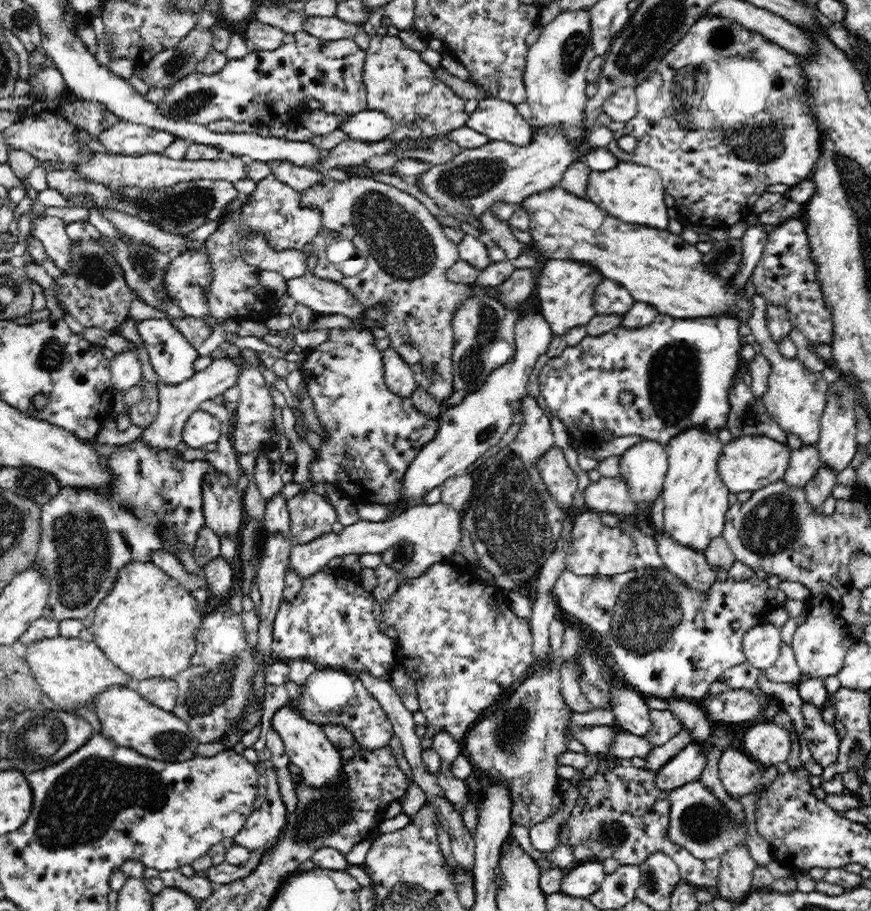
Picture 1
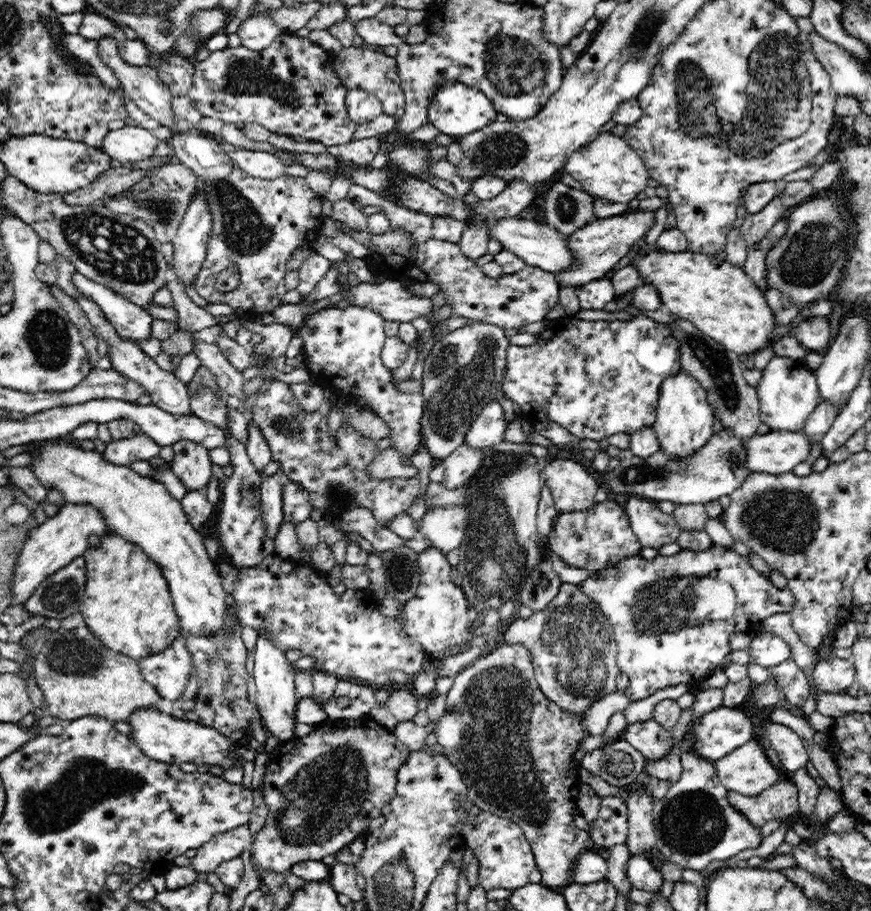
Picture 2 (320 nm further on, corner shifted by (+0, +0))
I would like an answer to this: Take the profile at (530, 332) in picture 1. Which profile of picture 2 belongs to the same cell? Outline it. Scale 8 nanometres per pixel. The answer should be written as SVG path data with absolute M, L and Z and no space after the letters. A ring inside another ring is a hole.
M492 400L473 420L464 436L464 443L481 449L494 446L494 444L504 441L506 426L508 426L508 422L504 417L502 407L497 400Z

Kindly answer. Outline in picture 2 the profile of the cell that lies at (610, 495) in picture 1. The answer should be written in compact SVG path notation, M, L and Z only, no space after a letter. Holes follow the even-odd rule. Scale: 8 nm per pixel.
M730 427L714 433L691 455L674 459L662 449L646 458L628 456L618 467L608 474L608 487L616 494L634 495L642 499L659 502L670 500L678 504L706 504L719 500L721 496L731 496L752 472L744 467L746 447Z

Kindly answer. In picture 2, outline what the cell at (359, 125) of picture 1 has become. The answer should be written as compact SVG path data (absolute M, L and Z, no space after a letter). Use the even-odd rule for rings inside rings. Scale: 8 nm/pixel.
M348 89L345 105L349 118L358 125L370 122L383 113L380 99L364 89Z

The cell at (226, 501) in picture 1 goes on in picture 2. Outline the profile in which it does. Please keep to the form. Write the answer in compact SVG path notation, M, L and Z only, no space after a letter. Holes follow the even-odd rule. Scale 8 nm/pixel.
M179 440L171 444L174 457L170 468L187 490L205 490L212 478L212 461L209 450L191 440Z

